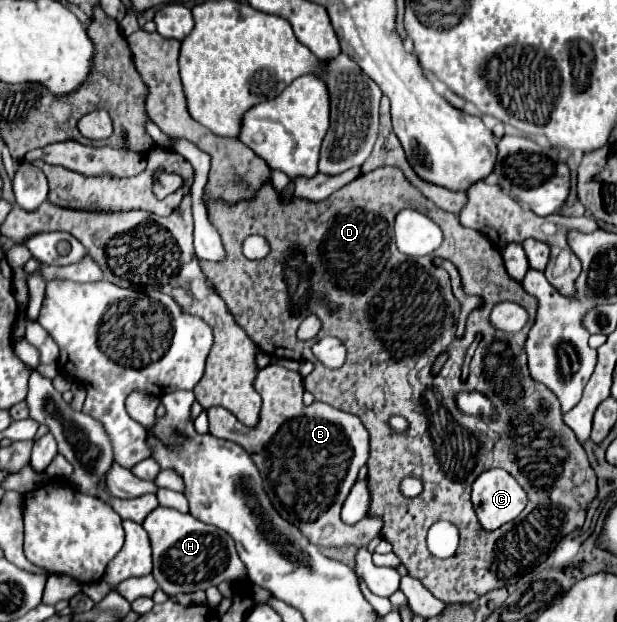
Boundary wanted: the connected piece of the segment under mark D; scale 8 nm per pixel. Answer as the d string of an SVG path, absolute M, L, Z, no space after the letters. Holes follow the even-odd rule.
M381 166L373 172L361 174L323 202L311 202L303 198L291 198L289 202L283 202L273 182L267 180L251 200L239 200L235 204L221 202L221 208L211 208L209 222L217 228L223 240L225 260L199 260L205 278L213 284L215 292L225 300L235 322L247 332L247 336L259 346L261 352L275 358L313 362L315 368L307 378L303 378L303 388L311 392L315 400L355 414L363 422L371 436L367 458L371 502L367 514L383 520L381 538L391 542L393 552L407 568L409 576L417 578L435 598L443 600L445 604L471 604L491 590L511 586L525 574L531 574L541 562L545 562L561 538L583 526L585 510L597 496L597 476L587 460L583 446L573 436L573 430L563 422L563 412L557 396L545 384L533 380L529 374L525 356L527 330L519 334L501 332L499 336L499 332L489 324L489 308L493 308L493 304L501 300L517 302L529 312L527 328L533 326L537 316L537 298L527 294L521 282L513 280L507 274L503 260L489 238L485 238L477 230L463 228L455 214L437 208L405 178L401 168L397 166ZM403 208L423 210L423 214L427 214L431 220L439 220L439 226L445 234L445 240L439 248L439 258L451 260L457 266L467 296L479 296L483 300L481 308L477 308L469 316L473 322L467 322L467 332L463 338L455 336L455 324L461 312L461 304L451 292L447 270L437 268L433 260L409 258L395 246L393 222L397 212ZM251 234L261 234L271 246L271 252L263 260L247 260L241 252L243 240ZM331 306L335 306L337 312L331 312ZM311 314L315 314L323 322L319 338L335 336L347 348L347 360L341 368L325 368L313 356L311 348L305 348L305 342L297 340L295 332L301 324L301 318ZM477 334L481 334L481 340L471 360L469 378L461 380L465 352ZM443 352L447 352L449 358L443 364L441 372L433 374L431 366ZM461 390L485 392L485 396L493 400L497 416L493 416L493 420L481 420L457 412L453 396ZM395 414L401 414L409 422L409 430L399 438L387 426L389 416ZM489 468L505 468L511 476L515 476L519 486L529 496L525 510L513 522L507 522L493 532L485 530L479 524L469 498L473 480ZM407 476L419 478L423 482L423 492L415 498L407 498L401 494L401 482ZM439 520L455 524L461 534L457 552L445 560L435 558L425 544L427 530Z

